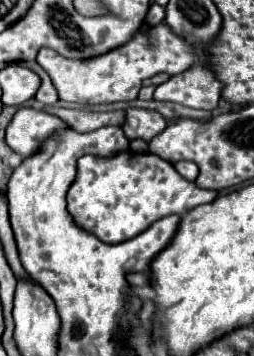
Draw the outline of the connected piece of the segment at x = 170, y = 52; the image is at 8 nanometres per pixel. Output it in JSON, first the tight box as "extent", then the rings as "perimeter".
{"extent":[37,23,209,105],"perimeter":[[[165,23],[147,27],[143,25],[141,31],[129,41],[127,45],[113,49],[105,53],[103,57],[91,59],[91,61],[77,61],[77,59],[65,59],[59,57],[51,49],[41,49],[37,55],[37,63],[47,71],[51,77],[59,99],[71,101],[71,103],[83,103],[83,105],[101,105],[101,103],[115,103],[119,101],[133,101],[138,97],[141,83],[145,77],[151,77],[159,71],[165,71],[169,75],[177,75],[189,65],[197,61],[209,61],[209,55],[199,55],[187,41],[171,41],[171,31],[165,27]]]}

